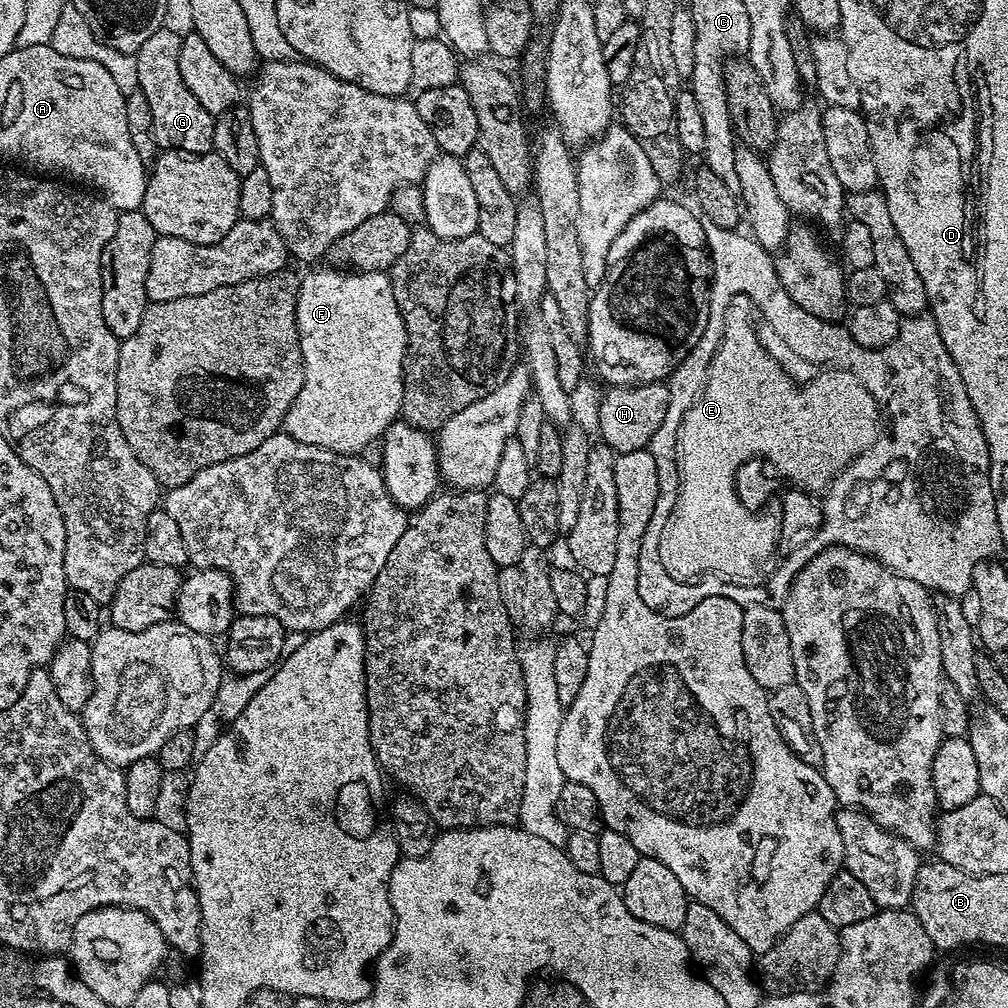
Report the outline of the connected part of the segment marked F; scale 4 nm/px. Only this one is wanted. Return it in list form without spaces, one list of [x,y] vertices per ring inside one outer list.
[[[327,266],[321,272],[312,272],[306,275],[300,282],[300,293],[298,294],[298,334],[300,335],[300,349],[304,359],[304,381],[302,390],[298,390],[298,398],[290,406],[286,414],[282,428],[290,438],[298,442],[306,442],[310,446],[322,446],[331,452],[346,452],[349,454],[360,454],[372,443],[379,441],[387,432],[391,424],[397,423],[401,415],[400,403],[404,393],[404,348],[408,345],[408,335],[402,322],[402,314],[398,310],[398,302],[394,302],[394,290],[388,272],[354,272],[351,270],[337,270],[335,267]]]

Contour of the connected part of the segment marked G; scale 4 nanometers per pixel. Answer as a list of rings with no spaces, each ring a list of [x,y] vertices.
[[[171,27],[159,28],[135,52],[138,68],[139,91],[146,96],[150,111],[154,114],[154,138],[161,149],[189,154],[213,151],[214,126],[216,121],[186,90],[182,74],[178,71],[178,50],[181,33],[171,32]]]

